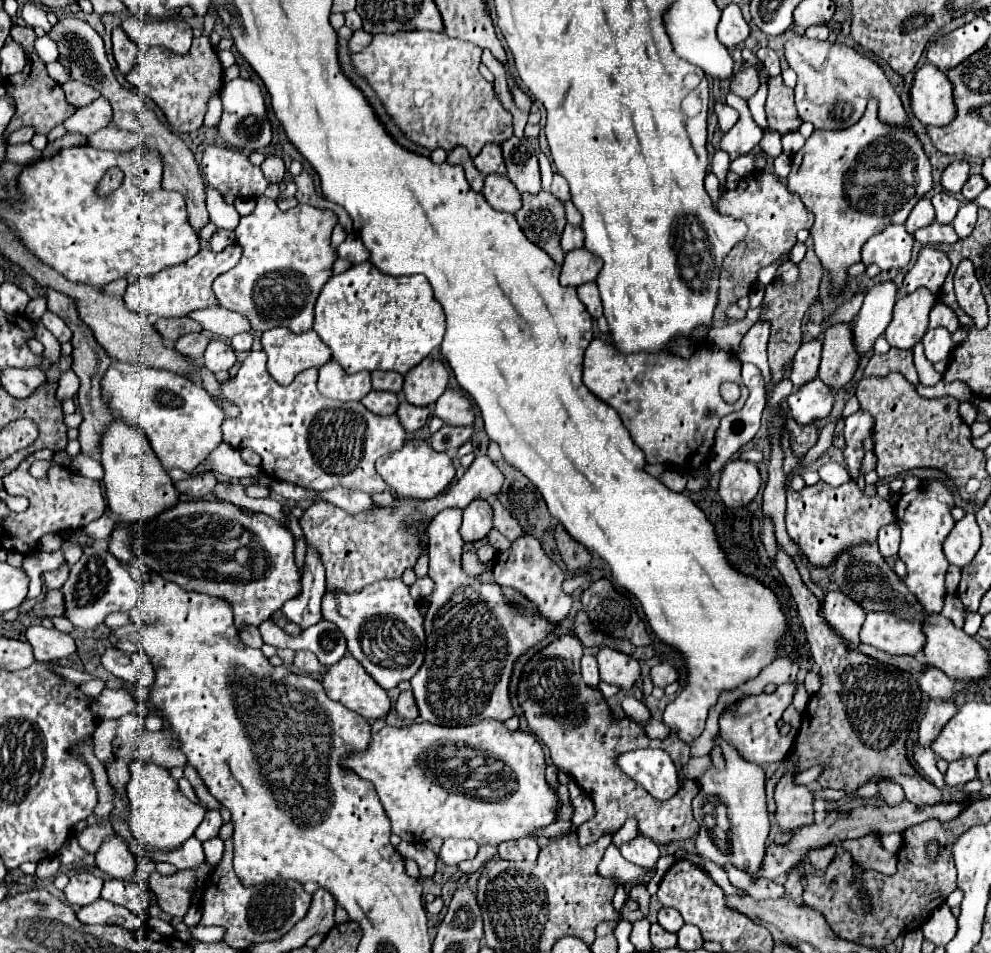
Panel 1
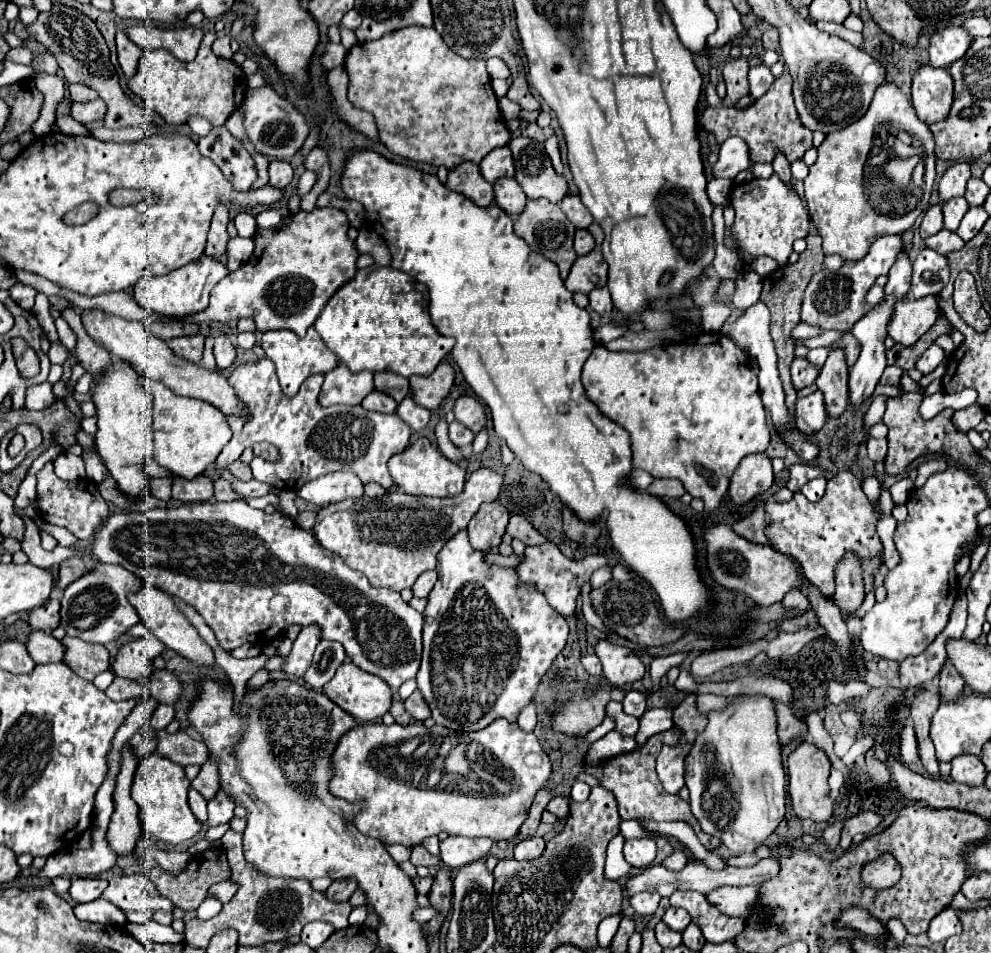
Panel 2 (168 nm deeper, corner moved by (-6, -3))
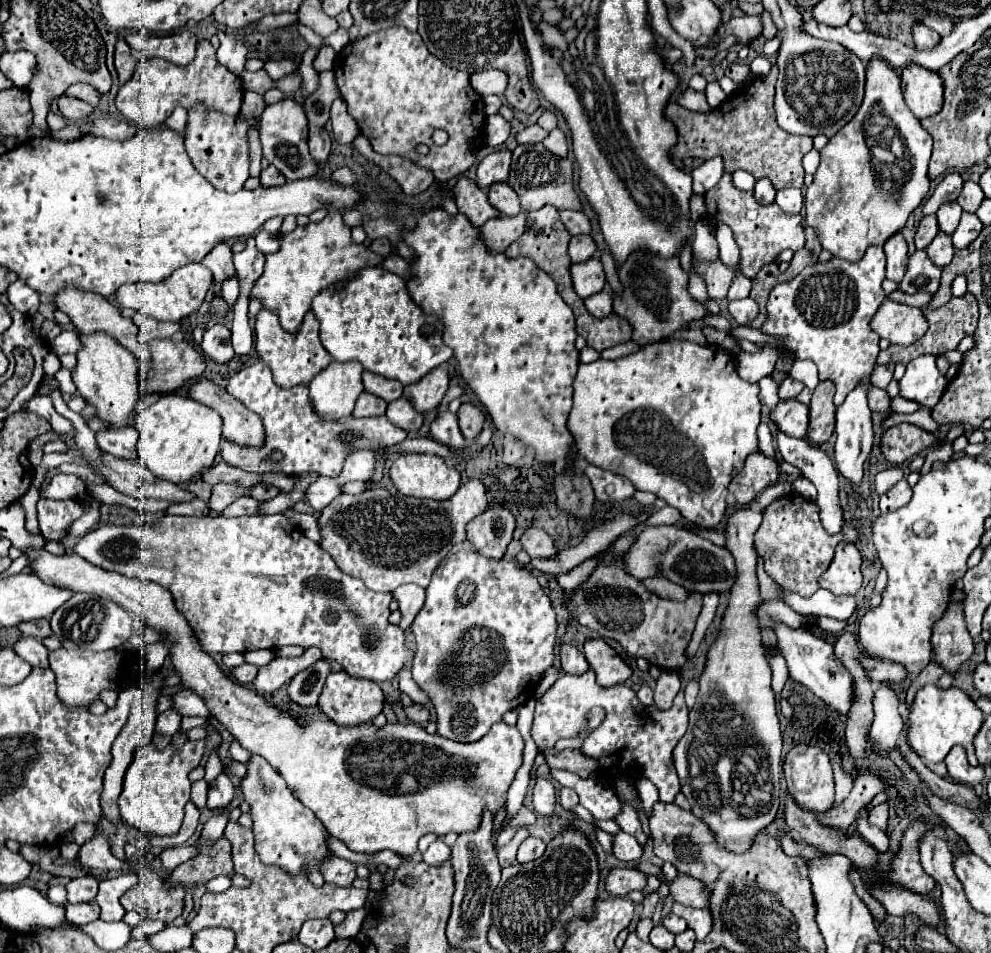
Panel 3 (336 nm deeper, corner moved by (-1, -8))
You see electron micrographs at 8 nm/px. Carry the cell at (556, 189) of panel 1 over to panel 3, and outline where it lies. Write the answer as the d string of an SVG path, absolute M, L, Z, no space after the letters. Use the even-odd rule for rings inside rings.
M563 210L561 220L563 220L565 228L569 230L569 234L591 234L591 222L583 212Z

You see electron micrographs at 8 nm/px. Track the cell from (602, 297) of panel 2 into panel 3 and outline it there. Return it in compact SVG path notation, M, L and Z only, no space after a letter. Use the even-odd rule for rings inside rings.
M599 292L599 294L593 294L585 300L585 306L587 310L597 316L597 318L605 318L613 312L613 306L611 306L611 296L607 292Z

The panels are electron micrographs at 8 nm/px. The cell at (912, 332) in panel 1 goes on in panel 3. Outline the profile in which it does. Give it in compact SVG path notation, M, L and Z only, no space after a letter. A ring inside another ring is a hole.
M885 298L879 306L879 312L871 320L871 328L881 338L887 338L891 344L911 346L927 332L929 326L921 308L913 308Z

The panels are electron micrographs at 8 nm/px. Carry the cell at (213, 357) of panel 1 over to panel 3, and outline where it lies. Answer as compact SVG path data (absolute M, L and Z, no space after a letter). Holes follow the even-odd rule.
M213 324L205 330L201 348L207 358L225 364L233 358L233 346L231 346L231 330L225 324Z

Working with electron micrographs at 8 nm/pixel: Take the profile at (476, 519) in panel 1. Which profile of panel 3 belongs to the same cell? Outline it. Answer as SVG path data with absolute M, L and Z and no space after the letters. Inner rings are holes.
M503 506L487 508L467 524L467 540L487 558L503 558L507 544L513 540L515 518Z

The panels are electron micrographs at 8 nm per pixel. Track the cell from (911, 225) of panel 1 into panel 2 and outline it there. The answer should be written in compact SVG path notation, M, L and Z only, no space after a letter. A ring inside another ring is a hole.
M932 205L922 217L920 237L926 239L930 235L936 235L940 229L942 229L942 209L940 209L940 205Z

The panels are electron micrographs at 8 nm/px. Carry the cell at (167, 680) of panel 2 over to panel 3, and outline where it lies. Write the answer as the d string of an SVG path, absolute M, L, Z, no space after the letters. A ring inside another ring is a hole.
M183 690L173 694L173 702L175 702L175 710L181 712L183 716L211 716L209 708L203 704L203 700L199 696L195 696L195 692L191 690Z

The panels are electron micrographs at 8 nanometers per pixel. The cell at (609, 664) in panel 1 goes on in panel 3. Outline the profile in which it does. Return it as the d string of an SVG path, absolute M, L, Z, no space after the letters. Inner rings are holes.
M601 638L585 642L585 658L595 670L599 686L623 684L633 674L627 662Z

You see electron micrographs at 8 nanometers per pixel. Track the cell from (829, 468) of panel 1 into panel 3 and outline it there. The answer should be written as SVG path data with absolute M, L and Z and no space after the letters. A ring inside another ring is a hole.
M761 422L757 429L759 450L765 455L776 460L774 449L774 437L772 432L765 423Z

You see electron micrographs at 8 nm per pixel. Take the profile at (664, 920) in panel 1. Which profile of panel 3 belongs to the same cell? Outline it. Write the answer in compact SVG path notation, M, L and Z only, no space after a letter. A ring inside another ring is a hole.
M667 914L667 916L663 918L663 926L665 926L669 932L679 934L679 932L683 932L683 930L687 928L687 922L685 922L683 918L679 918L677 914Z

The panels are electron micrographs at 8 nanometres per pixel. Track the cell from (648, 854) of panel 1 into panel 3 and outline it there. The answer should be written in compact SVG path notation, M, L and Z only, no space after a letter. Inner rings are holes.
M617 832L617 834L613 834L613 856L619 858L621 862L635 864L641 860L643 848L639 846L639 842L633 836L629 836L625 832Z

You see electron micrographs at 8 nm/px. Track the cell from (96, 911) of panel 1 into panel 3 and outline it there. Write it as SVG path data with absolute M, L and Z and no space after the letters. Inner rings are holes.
M87 902L87 904L65 904L65 912L67 912L67 920L83 926L89 924L93 920L99 918L99 906L95 902Z

